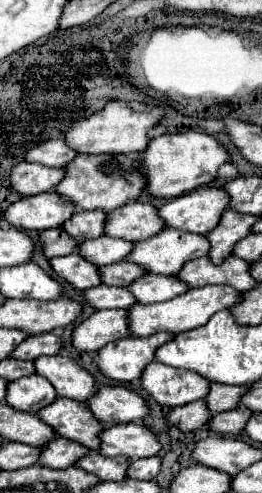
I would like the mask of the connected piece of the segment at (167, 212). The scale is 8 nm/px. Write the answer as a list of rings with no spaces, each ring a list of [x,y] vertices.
[[[199,187],[177,199],[169,199],[159,207],[159,215],[167,227],[205,235],[219,223],[219,217],[227,205],[229,197],[223,189]]]

